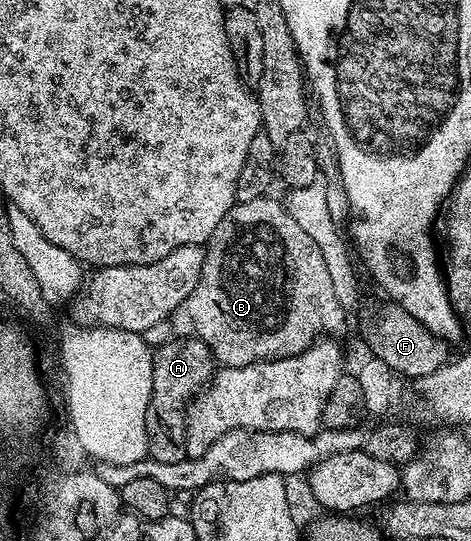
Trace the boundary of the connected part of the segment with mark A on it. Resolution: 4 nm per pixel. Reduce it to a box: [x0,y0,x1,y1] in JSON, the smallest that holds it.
[145,339,214,462]

